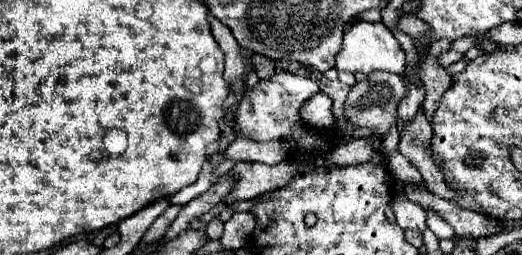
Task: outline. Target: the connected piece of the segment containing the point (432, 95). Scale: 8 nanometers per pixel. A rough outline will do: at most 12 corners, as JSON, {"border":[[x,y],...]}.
{"border":[[436,58],[420,62],[420,80],[426,88],[424,114],[432,124],[442,94],[452,76]]}

